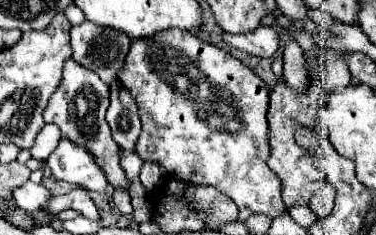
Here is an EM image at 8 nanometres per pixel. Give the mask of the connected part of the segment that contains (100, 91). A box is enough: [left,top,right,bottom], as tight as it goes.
[43,59,129,189]

